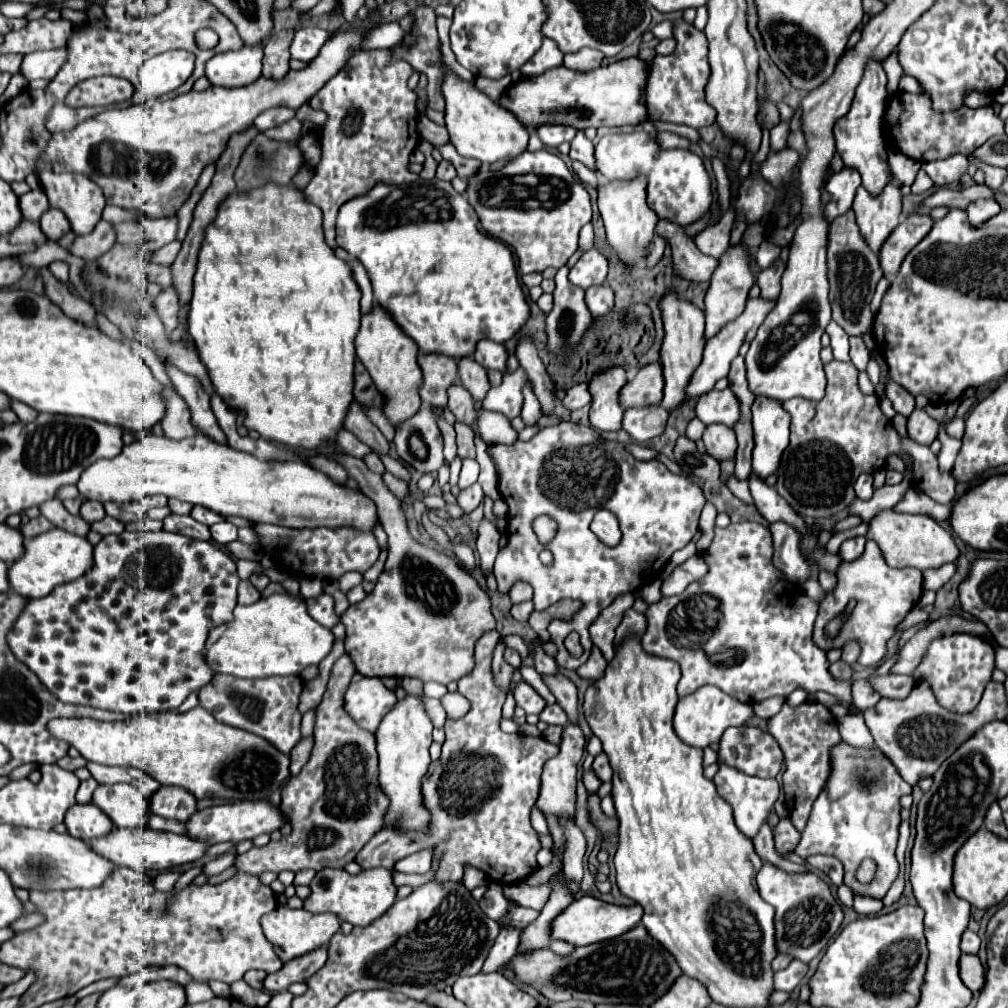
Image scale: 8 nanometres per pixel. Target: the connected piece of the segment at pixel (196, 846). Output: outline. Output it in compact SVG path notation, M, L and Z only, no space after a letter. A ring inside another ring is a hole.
M112 828L110 834L96 838L90 842L98 854L104 854L118 866L128 866L132 870L168 870L174 866L182 866L188 862L196 862L206 856L210 844L208 842L198 842L186 834L172 834L172 832L156 832L150 828L138 828L138 830L118 830Z

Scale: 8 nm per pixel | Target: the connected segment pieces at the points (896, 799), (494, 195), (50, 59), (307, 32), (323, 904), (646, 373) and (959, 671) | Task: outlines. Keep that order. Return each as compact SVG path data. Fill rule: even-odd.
M840 742L832 750L832 774L826 790L822 790L816 798L808 824L802 832L802 840L794 852L800 858L808 858L812 854L836 856L844 864L844 884L856 896L882 900L900 870L894 858L900 824L900 796L910 792L912 786L900 778L896 768L884 754L880 754L880 750L860 752L846 742ZM864 858L872 858L878 864L876 878L866 886L854 878Z
M526 150L500 172L482 166L468 178L466 196L482 228L514 250L520 274L542 272L548 266L562 268L578 248L580 228L592 218L586 188L568 166L548 150Z
M66 48L62 50L46 50L46 52L32 52L28 56L24 56L20 72L22 76L30 82L30 80L52 80L58 70L62 68L62 64L66 62Z
M316 26L300 28L290 46L292 58L302 60L302 62L312 62L320 54L322 46L326 44L326 38L330 38L328 30L322 30Z
M326 868L316 872L310 882L310 896L304 900L304 908L310 912L330 912L340 920L354 926L368 926L382 916L396 900L396 886L392 884L392 872L386 868L370 868L360 874L348 874L346 870Z
M652 362L642 366L638 374L630 382L626 382L618 402L622 402L624 410L650 406L662 400L662 388L664 388L662 366L660 362Z
M952 634L942 636L930 644L922 664L914 672L914 678L916 680L930 678L932 690L946 710L956 714L968 714L978 706L984 686L992 676L992 670L994 670L994 648L990 646L988 640L978 638L974 634Z

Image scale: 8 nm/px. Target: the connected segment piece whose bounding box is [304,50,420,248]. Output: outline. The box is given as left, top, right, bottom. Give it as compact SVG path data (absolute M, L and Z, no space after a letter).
M390 50L358 52L346 70L340 70L310 98L314 110L326 112L326 122L316 130L322 160L304 194L322 208L324 236L332 248L338 248L336 216L344 202L366 194L376 182L400 186L418 180L418 174L410 172L410 154L420 140L416 132L418 96L406 84L412 72L414 68L404 60L394 60Z

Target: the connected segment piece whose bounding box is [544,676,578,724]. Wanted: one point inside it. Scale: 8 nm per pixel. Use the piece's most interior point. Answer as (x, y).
(564, 690)

